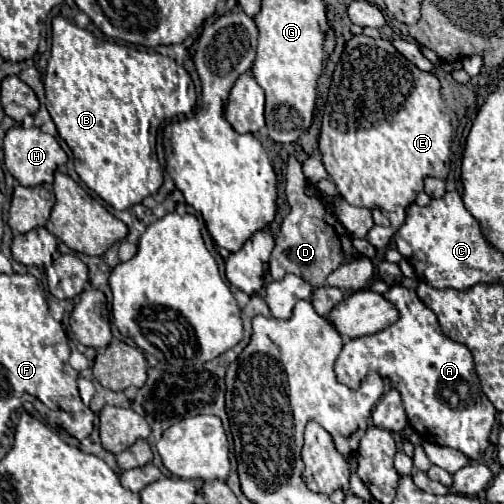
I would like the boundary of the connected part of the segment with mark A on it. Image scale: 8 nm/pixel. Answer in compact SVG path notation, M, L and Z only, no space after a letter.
M392 285L384 293L384 297L390 303L394 303L394 307L398 309L398 313L400 313L398 321L374 335L350 339L344 343L342 353L338 355L338 359L334 363L334 373L336 373L338 383L342 383L350 389L358 389L368 373L378 373L380 377L388 377L390 387L402 395L402 407L406 411L410 427L422 439L442 445L442 447L458 449L464 455L468 455L470 459L480 459L480 455L490 445L488 437L490 437L492 425L496 421L496 411L494 411L492 403L488 401L488 397L480 389L480 381L478 381L478 375L474 369L472 353L468 351L466 345L454 343L452 339L448 339L440 331L436 315L418 299L414 289L406 289L402 285Z

